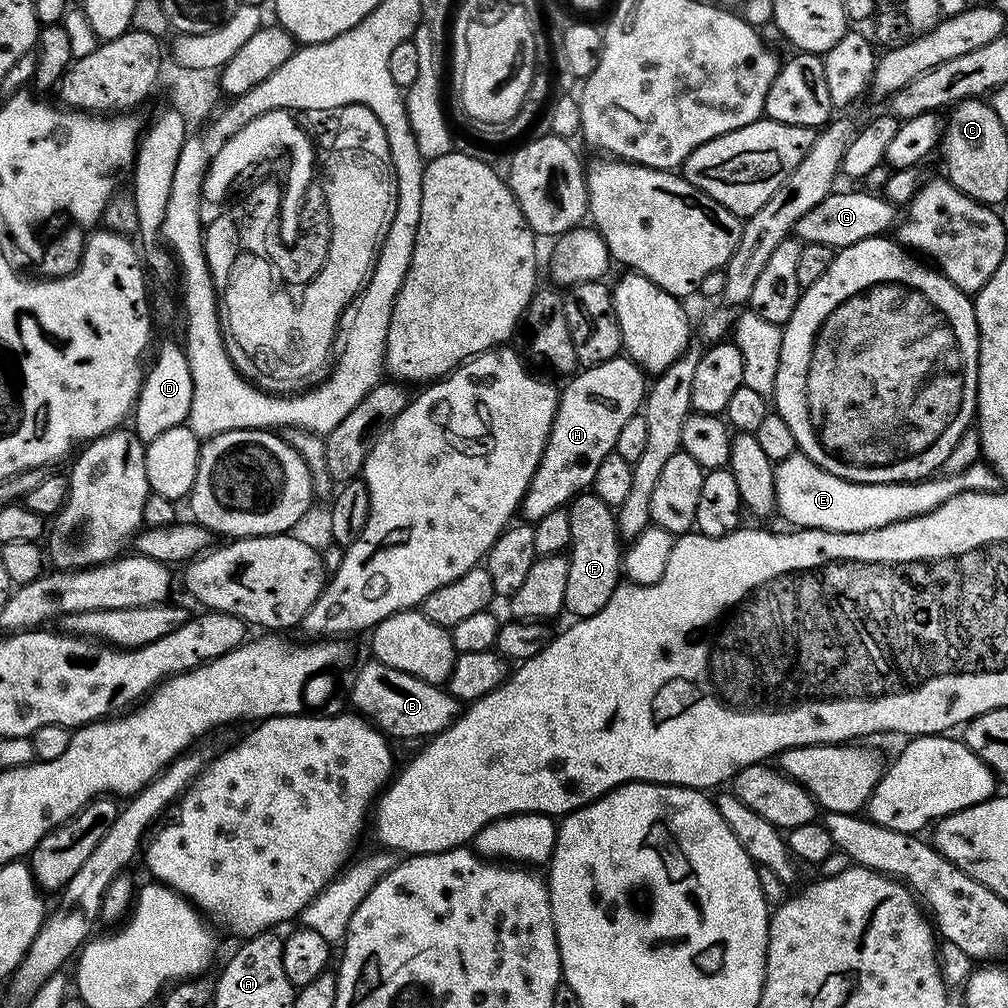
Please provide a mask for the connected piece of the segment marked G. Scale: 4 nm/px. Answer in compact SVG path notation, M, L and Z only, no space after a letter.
M833 190L818 202L818 206L814 206L814 210L810 210L810 214L802 214L802 218L798 218L794 236L804 244L821 243L833 250L849 248L854 242L885 235L889 231L887 228L891 229L897 223L896 212L897 205L885 200L883 195Z

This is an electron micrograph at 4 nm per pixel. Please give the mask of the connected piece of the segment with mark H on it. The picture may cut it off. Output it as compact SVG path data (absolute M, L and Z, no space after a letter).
M623 354L614 357L610 362L602 362L593 368L577 371L565 384L568 385L559 393L560 401L556 407L556 417L540 465L518 509L519 515L528 522L546 518L546 514L564 508L585 490L591 489L594 474L598 474L598 465L611 452L615 452L618 433L621 432L625 422L630 422L630 418L634 418L641 411L646 395L646 373Z

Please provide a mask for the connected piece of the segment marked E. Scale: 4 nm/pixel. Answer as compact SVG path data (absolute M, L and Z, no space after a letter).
M793 454L779 461L776 469L776 509L779 515L784 515L789 520L789 525L797 529L817 528L818 530L830 530L831 532L865 532L866 530L878 530L882 526L890 526L899 520L909 520L915 516L921 516L927 512L933 512L942 502L946 502L951 496L959 492L994 492L998 488L998 477L987 464L978 462L970 466L965 472L959 472L957 476L941 475L937 478L925 478L919 482L907 484L855 484L849 480L838 478L822 466L818 466L809 456Z

